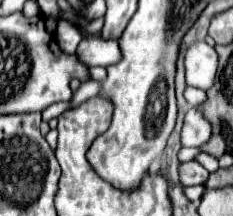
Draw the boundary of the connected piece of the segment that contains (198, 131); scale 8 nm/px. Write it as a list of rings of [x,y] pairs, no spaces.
[[[192,107],[184,117],[182,127],[182,147],[200,147],[212,137],[210,121],[200,113],[198,107]]]

